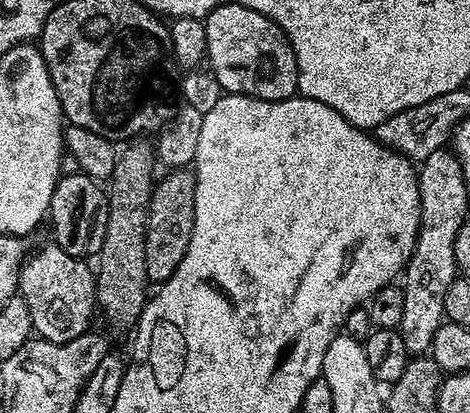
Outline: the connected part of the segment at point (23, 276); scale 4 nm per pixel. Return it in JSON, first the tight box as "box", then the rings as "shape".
{"box":[18,241,96,343],"shape":[[[53,241],[47,243],[47,247],[40,248],[35,255],[33,252],[23,263],[22,271],[18,274],[18,290],[27,302],[33,334],[39,339],[47,339],[50,343],[67,343],[91,330],[90,318],[94,311],[96,315],[96,275],[87,260],[64,253],[64,249],[60,249]]]}

